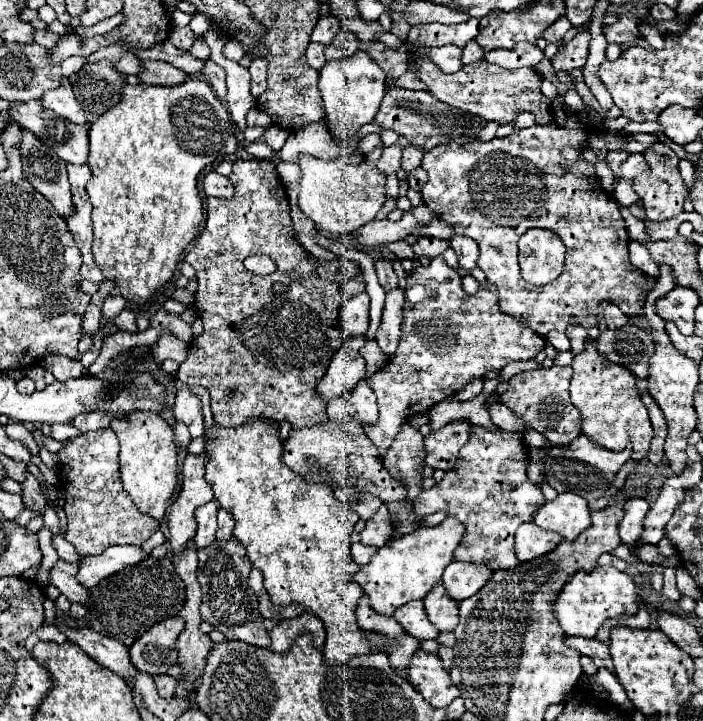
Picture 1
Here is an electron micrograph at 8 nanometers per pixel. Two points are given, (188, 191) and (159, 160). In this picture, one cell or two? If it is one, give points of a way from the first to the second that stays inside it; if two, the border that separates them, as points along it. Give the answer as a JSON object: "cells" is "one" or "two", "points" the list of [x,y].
{"cells":"one","points":[[184,179]]}

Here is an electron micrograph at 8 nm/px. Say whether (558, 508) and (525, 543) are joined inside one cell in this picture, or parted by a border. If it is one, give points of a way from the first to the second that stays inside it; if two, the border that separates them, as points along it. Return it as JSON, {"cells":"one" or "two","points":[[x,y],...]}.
{"cells":"two","points":[[533,521],[540,528],[545,528],[546,530],[557,532],[557,535],[560,535],[561,539]]}

